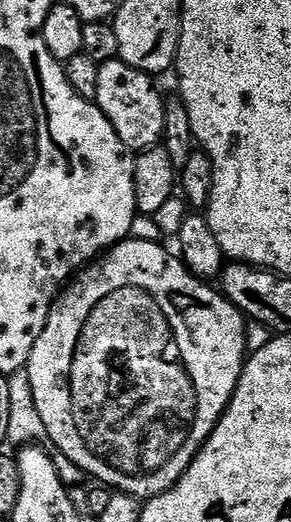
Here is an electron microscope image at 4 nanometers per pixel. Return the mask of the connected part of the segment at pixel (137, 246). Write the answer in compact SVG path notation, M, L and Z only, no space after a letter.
M122 240L115 244L103 259L81 271L75 283L53 303L48 320L40 331L40 337L34 342L26 369L30 378L30 390L34 394L34 406L38 406L38 414L42 418L47 439L56 443L59 455L75 464L81 473L88 475L89 472L96 479L94 481L101 485L125 496L137 498L160 496L169 492L179 482L182 474L191 466L192 460L200 453L204 441L216 429L216 424L221 414L227 410L228 403L232 401L232 395L244 369L246 353L249 351L244 313L225 300L213 285L212 289L208 285L211 283L192 275L183 263L173 253L172 257L162 245L163 243L155 240Z

